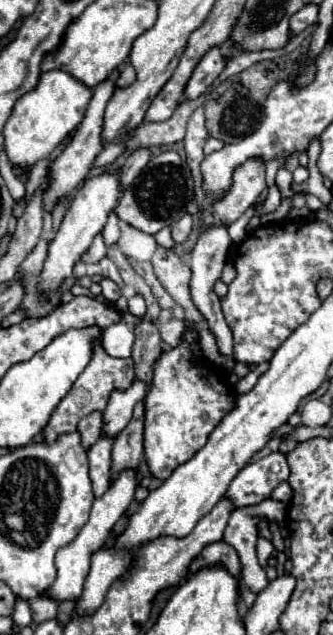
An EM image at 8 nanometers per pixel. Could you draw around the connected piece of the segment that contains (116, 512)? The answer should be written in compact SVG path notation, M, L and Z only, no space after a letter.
M123 469L119 473L117 479L111 481L109 489L93 501L93 507L91 507L91 515L89 515L89 521L85 523L85 527L77 533L77 537L61 547L55 555L55 565L57 565L57 577L53 581L53 585L49 589L45 589L45 595L49 599L57 599L57 601L63 601L63 599L77 599L81 597L83 593L83 583L85 583L85 577L89 573L89 565L91 565L91 555L95 551L99 551L103 547L103 543L107 541L113 525L119 521L119 517L125 513L125 509L129 507L129 503L133 501L133 495L135 495L135 487L137 487L137 479L135 479L135 469Z

